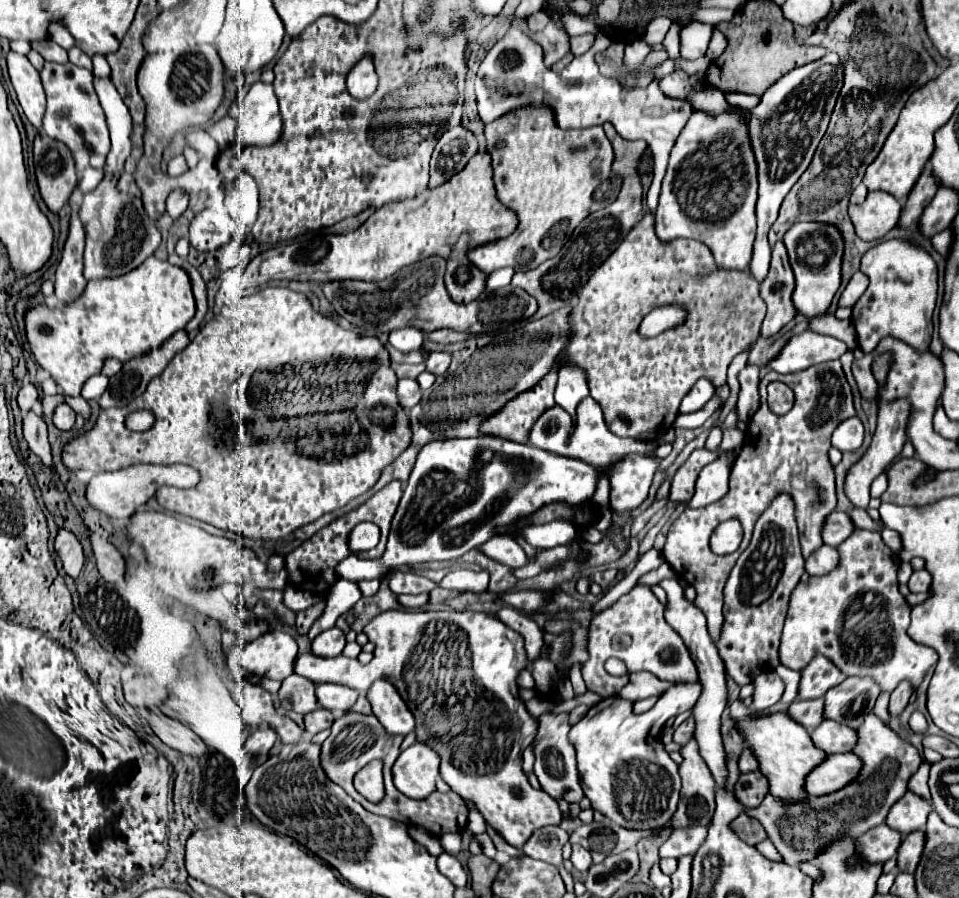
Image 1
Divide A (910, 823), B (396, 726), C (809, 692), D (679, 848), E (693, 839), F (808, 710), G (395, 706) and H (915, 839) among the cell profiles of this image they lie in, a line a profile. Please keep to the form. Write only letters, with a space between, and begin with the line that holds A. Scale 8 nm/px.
A
B G
C
D E
F
H

